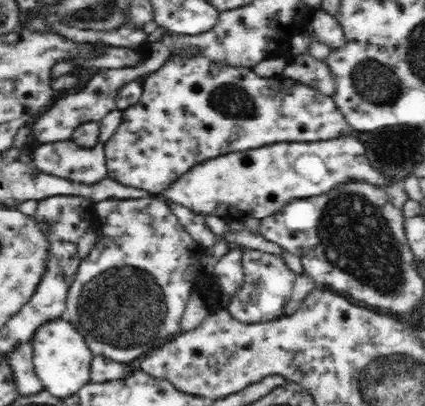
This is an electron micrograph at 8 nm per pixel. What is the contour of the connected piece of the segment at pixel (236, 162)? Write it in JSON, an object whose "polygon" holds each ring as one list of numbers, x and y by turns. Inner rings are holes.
{"polygon":[[341,136,312,142,275,142,243,153,209,158,183,173,161,194,165,201,185,206,196,214,214,214,226,220,246,217,262,220,291,200,319,196,350,180,385,185,381,171,369,165,363,143,355,137]]}

